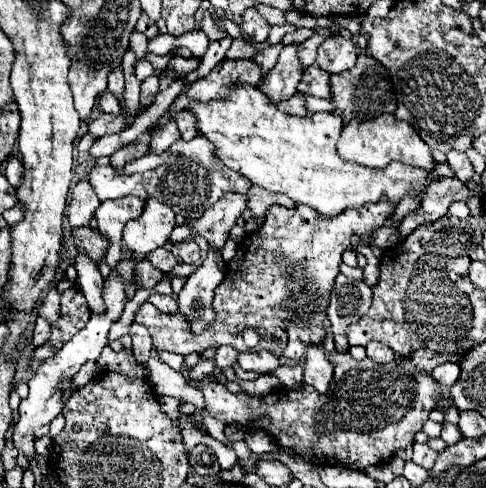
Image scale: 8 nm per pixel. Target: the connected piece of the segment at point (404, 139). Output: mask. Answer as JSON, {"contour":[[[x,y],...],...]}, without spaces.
{"contour":[[[382,114],[374,120],[350,120],[340,136],[338,142],[338,154],[344,160],[358,162],[360,166],[372,166],[382,168],[390,162],[402,162],[410,168],[422,168],[422,170],[434,170],[436,162],[432,158],[432,152],[420,136],[416,136],[416,130],[410,124],[404,124],[402,120],[396,120],[394,114]]]}

